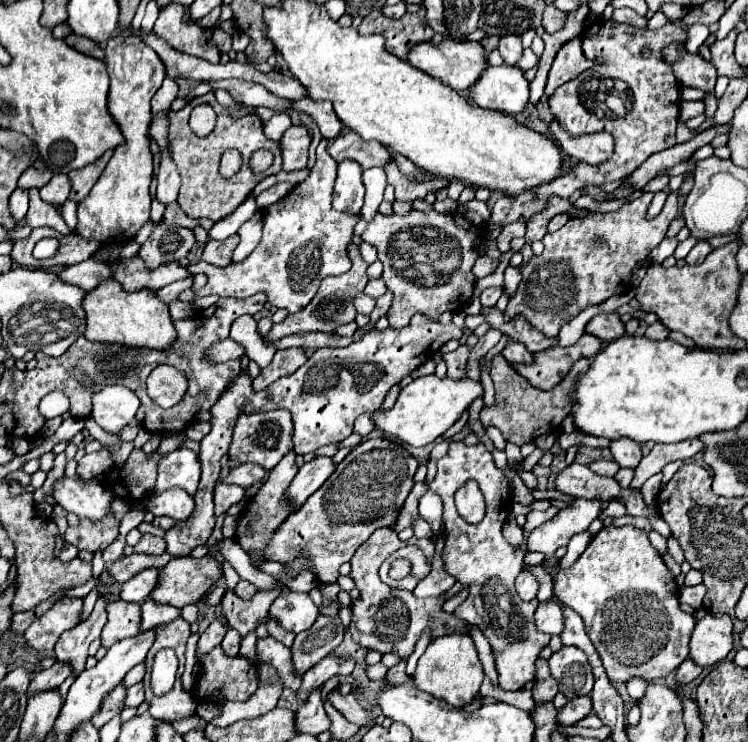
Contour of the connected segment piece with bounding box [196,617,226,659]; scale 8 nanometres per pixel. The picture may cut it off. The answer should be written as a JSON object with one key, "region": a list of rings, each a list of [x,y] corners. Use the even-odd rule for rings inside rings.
{"region":[[[218,617],[218,619],[214,619],[214,621],[208,625],[208,629],[200,635],[200,639],[198,639],[196,659],[204,657],[204,655],[206,655],[206,653],[210,653],[216,645],[220,645],[220,641],[222,641],[224,633],[226,633],[226,629],[224,629],[224,625],[222,625],[222,619],[220,619],[220,617]]]}

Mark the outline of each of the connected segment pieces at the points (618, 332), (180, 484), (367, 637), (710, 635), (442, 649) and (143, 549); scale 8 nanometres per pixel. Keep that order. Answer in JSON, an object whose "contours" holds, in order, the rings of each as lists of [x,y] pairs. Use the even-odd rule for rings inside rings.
{"contours":[[[[608,313],[608,315],[596,315],[588,325],[586,333],[596,335],[600,341],[610,343],[618,337],[624,335],[624,323],[620,321],[618,313]]],[[[178,449],[178,451],[166,453],[158,461],[158,479],[148,499],[174,487],[184,489],[188,495],[194,497],[198,489],[198,481],[200,481],[200,463],[194,451]]],[[[376,529],[372,537],[358,547],[358,551],[352,555],[352,571],[350,577],[354,579],[356,587],[360,589],[360,599],[354,601],[354,611],[352,611],[352,623],[350,623],[350,635],[354,635],[354,641],[362,645],[364,649],[374,649],[380,653],[394,653],[402,659],[408,659],[410,653],[416,647],[416,641],[428,627],[430,617],[434,615],[434,607],[444,603],[444,597],[426,597],[418,599],[410,591],[402,589],[392,589],[386,583],[382,583],[378,569],[380,565],[400,547],[404,545],[416,545],[424,551],[428,559],[434,557],[434,541],[432,539],[418,539],[412,537],[410,541],[400,541],[394,529]]],[[[706,613],[690,639],[690,659],[700,667],[710,667],[726,659],[732,651],[732,619],[728,615]]],[[[442,635],[430,641],[426,653],[420,657],[414,671],[414,683],[418,689],[446,701],[452,707],[464,707],[478,697],[480,685],[484,681],[484,669],[470,635]]],[[[142,535],[140,541],[134,545],[134,553],[160,555],[164,551],[166,551],[166,543],[160,537],[154,537],[154,535]]]]}

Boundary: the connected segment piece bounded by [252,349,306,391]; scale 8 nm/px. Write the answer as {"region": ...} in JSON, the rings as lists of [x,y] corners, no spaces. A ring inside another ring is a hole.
{"region":[[[284,349],[284,351],[278,351],[274,355],[272,363],[268,367],[260,369],[260,375],[252,383],[254,391],[262,391],[270,383],[274,383],[276,379],[286,377],[286,375],[292,375],[304,363],[306,363],[306,355],[304,355],[302,349]]]}

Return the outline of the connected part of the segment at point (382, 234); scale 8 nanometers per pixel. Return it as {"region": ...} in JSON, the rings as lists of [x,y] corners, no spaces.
{"region":[[[410,211],[408,215],[376,215],[362,239],[378,249],[378,259],[384,263],[382,281],[394,293],[388,321],[392,329],[410,325],[416,313],[438,321],[444,311],[456,313],[472,299],[476,277],[472,267],[478,259],[476,241],[484,239],[484,227],[474,225],[462,211],[436,213],[436,211]]]}

